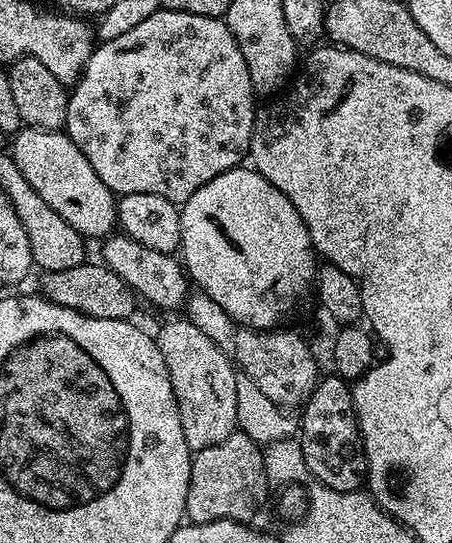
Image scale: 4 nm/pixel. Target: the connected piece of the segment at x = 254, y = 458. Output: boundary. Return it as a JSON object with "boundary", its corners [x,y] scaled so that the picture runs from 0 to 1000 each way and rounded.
{"boundary":[[[533,796],[509,799],[504,810],[487,810],[487,818],[469,818],[469,825],[427,831],[409,952],[423,963],[478,958],[551,963],[593,901],[580,831],[573,816]]]}

